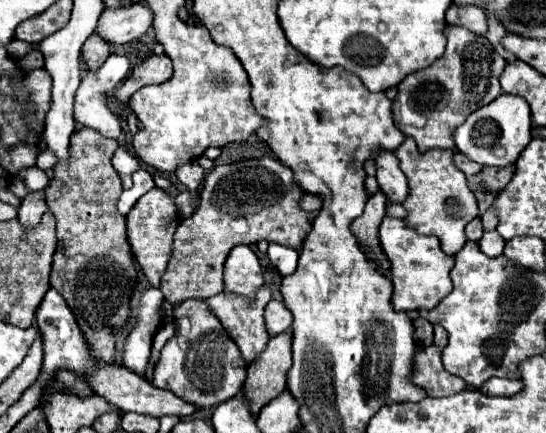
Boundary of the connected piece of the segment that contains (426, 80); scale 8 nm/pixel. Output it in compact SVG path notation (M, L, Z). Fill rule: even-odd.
M446 26L444 34L448 38L444 56L436 60L430 68L406 76L402 84L398 84L398 98L394 102L396 126L404 136L412 136L416 140L420 152L432 148L454 148L454 140L452 140L454 128L458 128L470 112L490 104L496 96L502 94L500 76L506 68L506 60L498 56L498 52L494 52L494 46L484 36L472 34L462 26ZM422 88L426 88L430 96L420 104L420 98L424 96ZM400 96L406 96L410 108L418 110L424 116L426 120L424 126L400 124L400 108L402 108Z

